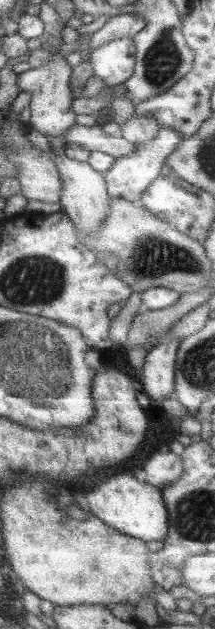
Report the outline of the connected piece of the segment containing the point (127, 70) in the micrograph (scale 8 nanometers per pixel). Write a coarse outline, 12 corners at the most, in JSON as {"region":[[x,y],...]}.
{"region":[[124,37],[91,54],[97,76],[125,85],[137,70],[139,49]]}

